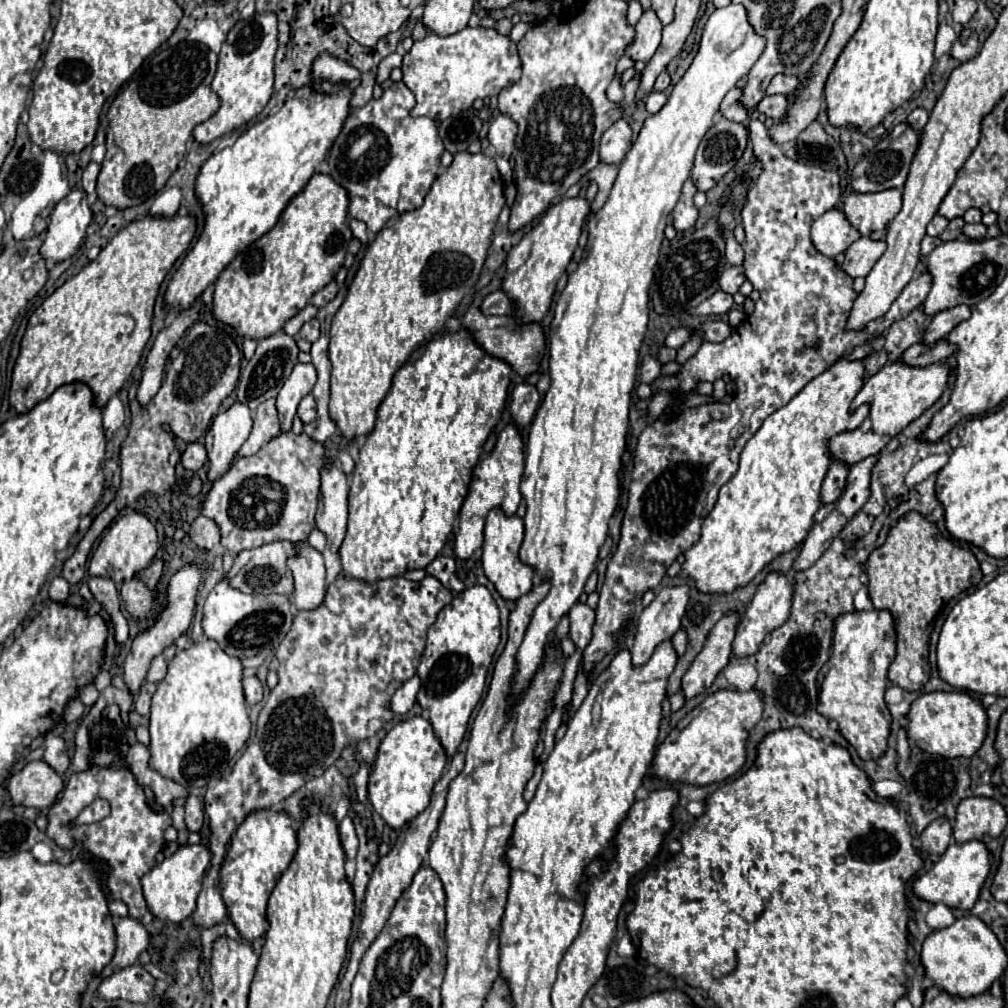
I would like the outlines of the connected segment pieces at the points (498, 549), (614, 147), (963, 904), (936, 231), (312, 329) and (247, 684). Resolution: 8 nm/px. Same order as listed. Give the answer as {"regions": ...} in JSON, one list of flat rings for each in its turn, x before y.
{"regions":[[[492,509,486,517,486,527,484,527,484,543,482,543,482,567,490,583,494,583,496,591,500,593,502,599,506,601,518,601,522,595,530,593,532,589,532,579,534,571,528,565,522,565,518,561,518,551,524,539,524,525,518,515,514,517,502,517,498,509]],[[616,121,604,135,600,143,600,159,608,165,620,165,626,159,634,143,634,133,628,121]],[[968,841,968,843,950,843,946,853,940,857,940,861,924,875,920,875,914,881,914,893,930,903,944,903,952,909,972,909,978,901,980,889,984,887,988,875,990,875,992,859,990,851,982,841]],[[936,215,936,217,930,221,930,225,928,225,928,235,930,235,930,237,938,237,938,235,946,229,946,225,948,225,948,219,942,217,942,215]],[[316,319,304,323,304,327,300,329,300,337,306,339,306,341,310,341,310,343,314,343,318,339,318,335,320,335,320,327,318,327]],[[244,677,244,695,248,705,256,705,264,697,264,687,258,677]]]}

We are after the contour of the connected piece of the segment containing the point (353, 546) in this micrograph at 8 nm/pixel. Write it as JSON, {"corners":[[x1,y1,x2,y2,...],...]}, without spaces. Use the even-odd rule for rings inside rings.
{"corners":[[460,327,456,331,444,329,440,333,436,333,434,337,430,337,426,343,418,345,414,349,414,353,408,357,408,361,404,363,404,367,394,375,390,393,384,397,384,401,378,407,378,419,376,419,376,427,374,431,366,437,364,445,360,447,360,459,354,467,354,473,350,477,350,493,348,493,348,531,346,537,342,541,340,547,340,557,342,557,342,567,346,577,352,579,362,579,362,581,378,581,378,579,386,579,386,577,396,577,396,575,404,575,406,571,414,571,414,569,424,569,430,561,434,561,434,557,440,553,440,549,444,547,446,539,452,533,454,521,458,517,458,509,462,505,462,499,466,495,470,477,472,477,472,469,480,459,482,447,490,435,490,431,496,427,502,411,504,411,504,403,508,397,508,385,510,385,510,365,506,365,506,361,498,361,498,357,490,357,490,353,486,353,476,341,474,335,470,333,470,329]]}

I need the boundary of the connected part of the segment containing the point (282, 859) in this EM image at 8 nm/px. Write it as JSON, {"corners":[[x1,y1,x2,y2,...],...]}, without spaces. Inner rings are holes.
{"corners":[[262,811,250,813,246,821,236,829,230,851,220,869,220,891,226,903,230,921,236,925,240,937,248,943,254,943,268,931,266,921,266,905,272,889,276,887,282,871,288,869,294,853,298,849,296,831,292,827,292,819,278,811]]}

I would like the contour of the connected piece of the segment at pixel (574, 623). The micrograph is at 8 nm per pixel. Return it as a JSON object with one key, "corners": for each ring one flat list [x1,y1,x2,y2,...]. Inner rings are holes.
{"corners":[[578,601,570,609,568,619,570,619,570,639,576,643,578,651,584,651,592,639,592,627,596,621,596,613,586,603]]}

